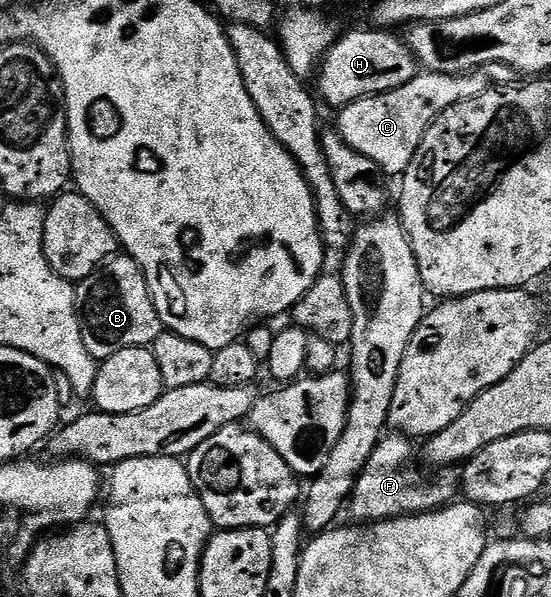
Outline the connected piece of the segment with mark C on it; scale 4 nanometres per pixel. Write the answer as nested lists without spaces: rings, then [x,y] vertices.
[[[497,62],[467,74],[420,72],[414,80],[410,80],[410,84],[402,84],[402,88],[394,88],[385,94],[366,96],[343,107],[339,111],[338,132],[346,140],[346,144],[354,148],[354,152],[362,152],[362,156],[374,160],[374,164],[378,164],[385,175],[400,176],[414,160],[424,133],[430,129],[438,115],[454,104],[470,100],[493,87],[515,83],[517,78],[517,71],[511,66]]]

